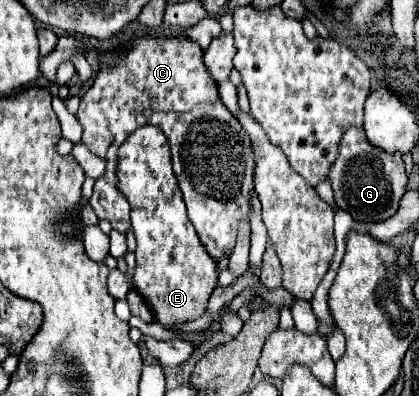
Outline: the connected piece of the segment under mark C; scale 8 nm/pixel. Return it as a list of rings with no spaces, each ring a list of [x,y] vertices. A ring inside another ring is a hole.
[[[138,36],[134,38],[126,50],[114,46],[106,50],[108,56],[114,56],[112,64],[100,64],[94,84],[82,96],[76,118],[82,124],[82,144],[86,144],[96,156],[108,162],[106,172],[94,184],[94,194],[90,204],[96,216],[102,220],[110,220],[112,228],[118,232],[130,230],[130,204],[122,192],[118,192],[118,148],[126,142],[126,136],[136,132],[142,126],[156,126],[164,132],[172,150],[174,174],[178,178],[178,186],[184,194],[184,202],[188,208],[188,218],[194,224],[202,244],[210,252],[214,260],[230,254],[236,242],[236,228],[240,220],[250,216],[248,196],[250,188],[254,188],[254,154],[250,148],[250,138],[240,126],[240,122],[228,112],[218,96],[216,80],[210,80],[210,72],[206,72],[202,64],[202,48],[194,44],[194,40],[186,40],[186,36]]]

